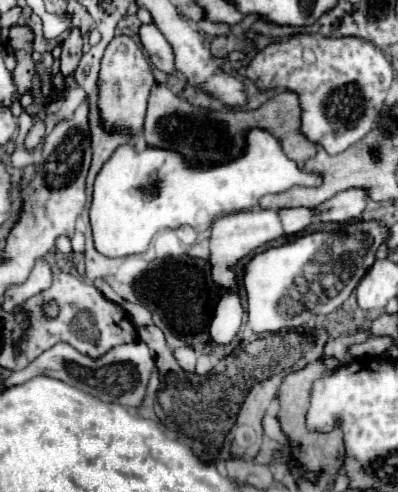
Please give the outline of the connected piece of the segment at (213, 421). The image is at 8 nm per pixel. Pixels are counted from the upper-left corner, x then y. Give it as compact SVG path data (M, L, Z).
M124 302L122 308L132 316L140 340L144 340L150 348L160 376L170 376L162 382L166 388L158 392L158 402L166 412L166 426L176 430L180 438L194 448L196 456L208 464L222 462L228 456L240 458L242 454L248 454L254 458L258 454L262 442L262 416L270 400L276 396L282 378L304 368L312 360L318 360L328 340L328 334L322 328L252 334L240 342L232 356L226 356L218 364L216 372L208 376L194 376L178 366L170 346L166 344L164 332L154 324L152 314L144 306Z

